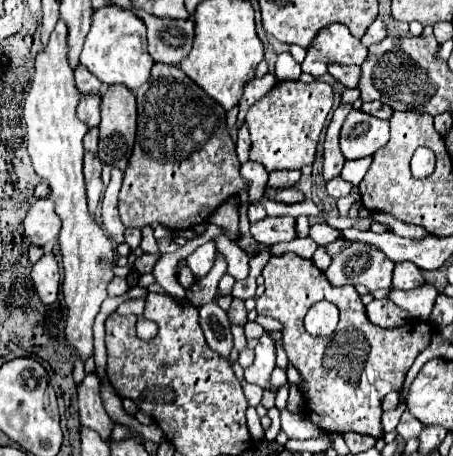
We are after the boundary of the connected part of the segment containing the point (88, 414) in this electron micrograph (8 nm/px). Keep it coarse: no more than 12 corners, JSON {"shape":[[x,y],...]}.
{"shape":[[85,376],[79,390],[81,426],[109,440],[113,422],[107,416],[99,378]]}

